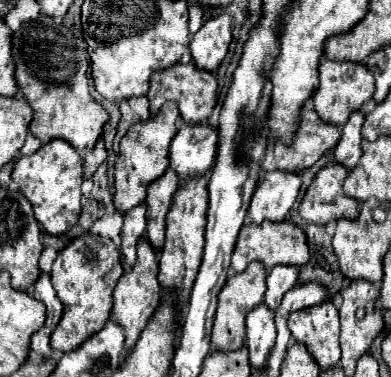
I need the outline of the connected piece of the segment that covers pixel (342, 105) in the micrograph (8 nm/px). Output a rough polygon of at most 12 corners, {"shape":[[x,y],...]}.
{"shape":[[320,62],[314,110],[346,124],[374,94],[372,72],[354,62]]}

